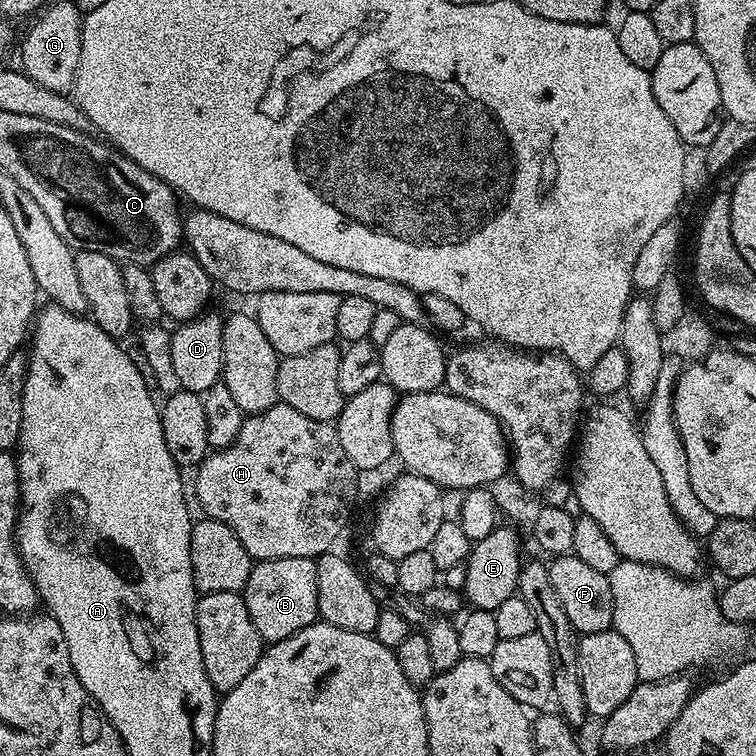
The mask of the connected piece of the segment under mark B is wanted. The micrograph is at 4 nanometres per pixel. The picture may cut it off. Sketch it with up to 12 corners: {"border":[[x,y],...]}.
{"border":[[315,559],[253,563],[242,595],[263,640],[317,623]]}

